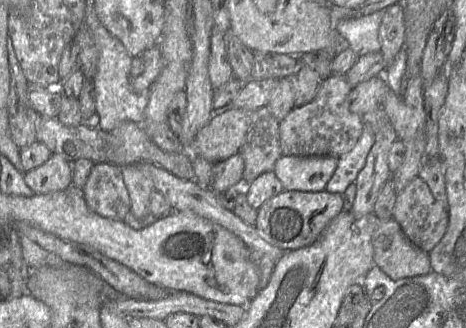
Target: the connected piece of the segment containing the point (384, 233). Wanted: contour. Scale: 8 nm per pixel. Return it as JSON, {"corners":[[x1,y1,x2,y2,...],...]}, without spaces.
{"corners":[[394,218,379,221,372,236,373,263,392,280,430,273,429,254,414,245]]}

